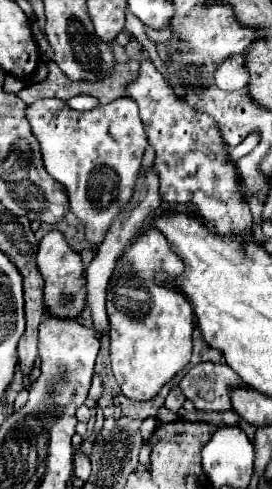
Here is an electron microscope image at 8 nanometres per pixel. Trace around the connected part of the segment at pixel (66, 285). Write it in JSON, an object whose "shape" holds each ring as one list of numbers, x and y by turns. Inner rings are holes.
{"shape":[[51,230,45,234,37,254,37,266,45,278,45,310,53,312,55,316,69,316,77,318,87,308,87,290,85,290,85,268,81,264,81,256,67,244,61,232]]}

